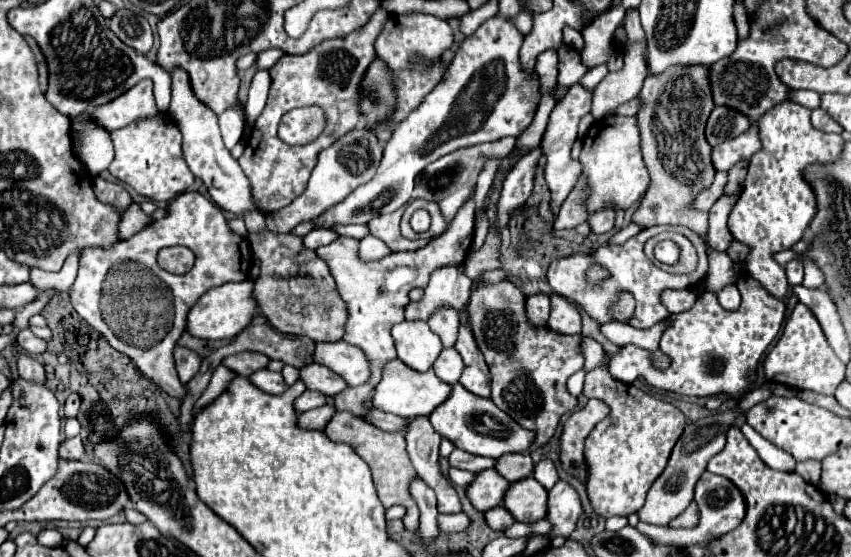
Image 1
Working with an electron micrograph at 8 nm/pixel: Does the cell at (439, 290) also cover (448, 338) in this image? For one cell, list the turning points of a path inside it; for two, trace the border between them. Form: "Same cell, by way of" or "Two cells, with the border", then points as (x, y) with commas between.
Two cells, with the border (427, 322), (431, 317), (433, 317), (435, 313), (437, 313), (437, 311), (439, 311), (439, 309), (454, 309), (455, 311), (458, 311), (460, 313)

